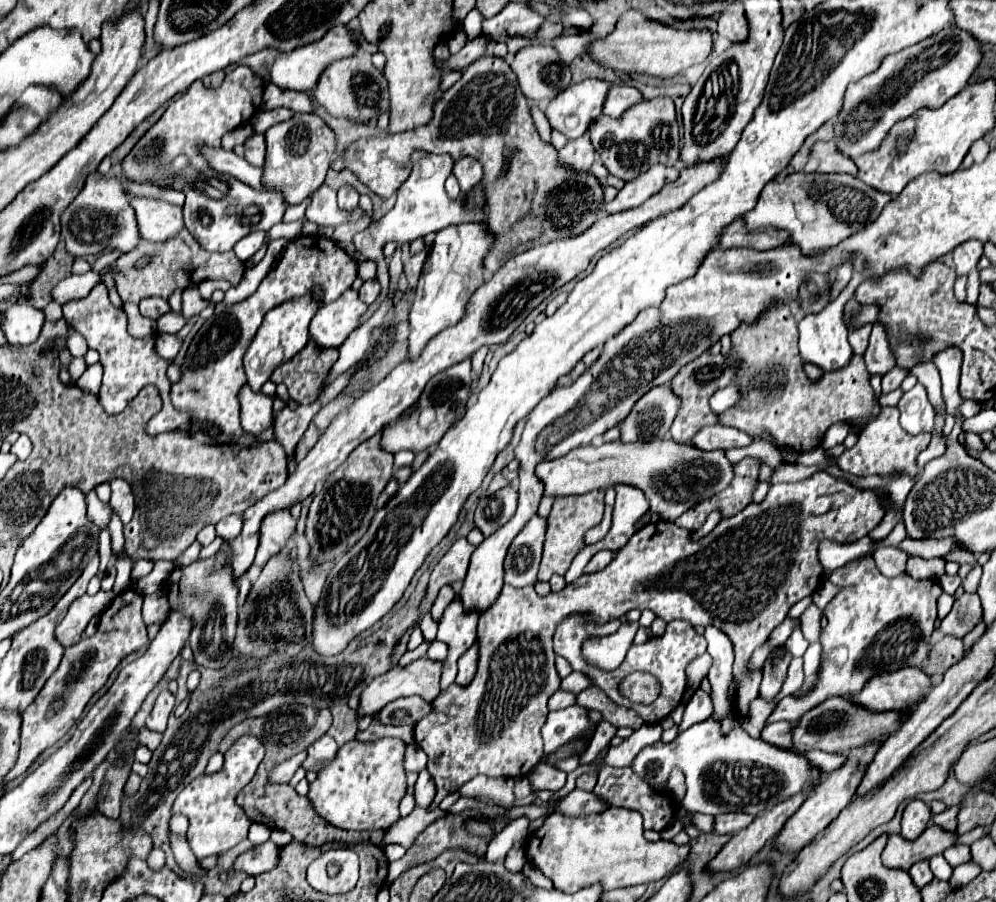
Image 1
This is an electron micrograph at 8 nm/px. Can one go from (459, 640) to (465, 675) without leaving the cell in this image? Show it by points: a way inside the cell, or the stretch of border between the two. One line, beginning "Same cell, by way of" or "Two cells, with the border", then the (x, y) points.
Two cells, with the border (455, 683), (456, 676), (458, 675), (458, 660), (474, 643), (476, 643)

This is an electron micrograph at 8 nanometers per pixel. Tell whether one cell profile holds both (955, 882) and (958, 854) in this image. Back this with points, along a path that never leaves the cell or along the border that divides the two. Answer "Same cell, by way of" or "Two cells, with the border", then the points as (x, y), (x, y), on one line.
Two cells, with the border (953, 869), (955, 867), (961, 866), (962, 864), (967, 864), (971, 861)

